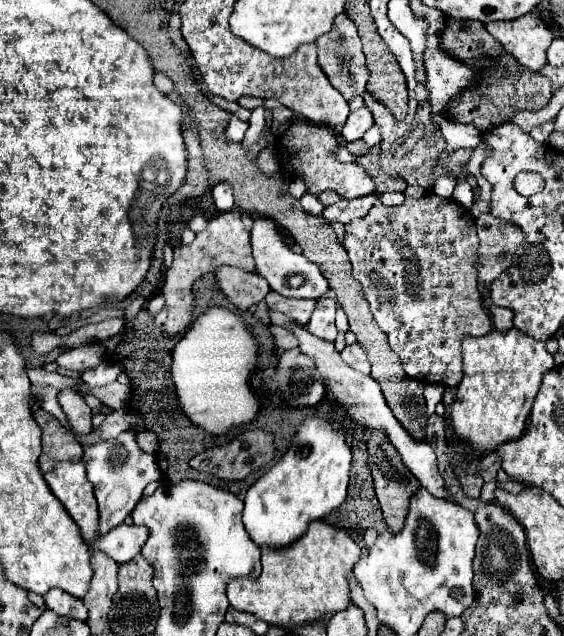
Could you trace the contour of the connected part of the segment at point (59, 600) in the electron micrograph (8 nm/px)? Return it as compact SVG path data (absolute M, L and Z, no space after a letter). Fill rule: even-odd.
M52 588L50 592L46 592L44 602L46 602L46 608L54 610L58 616L66 616L66 618L74 618L74 620L88 618L88 610L86 610L84 602L80 598L74 598L70 594L62 592L60 588Z

